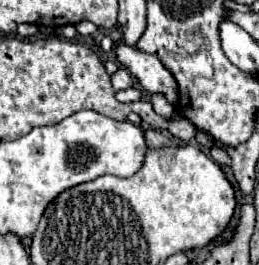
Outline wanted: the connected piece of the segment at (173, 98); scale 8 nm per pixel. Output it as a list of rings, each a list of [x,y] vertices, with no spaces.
[[[121,42],[117,46],[117,60],[139,80],[139,84],[149,94],[163,94],[171,106],[177,106],[179,86],[173,74],[155,56],[137,52],[137,48],[125,46]]]

